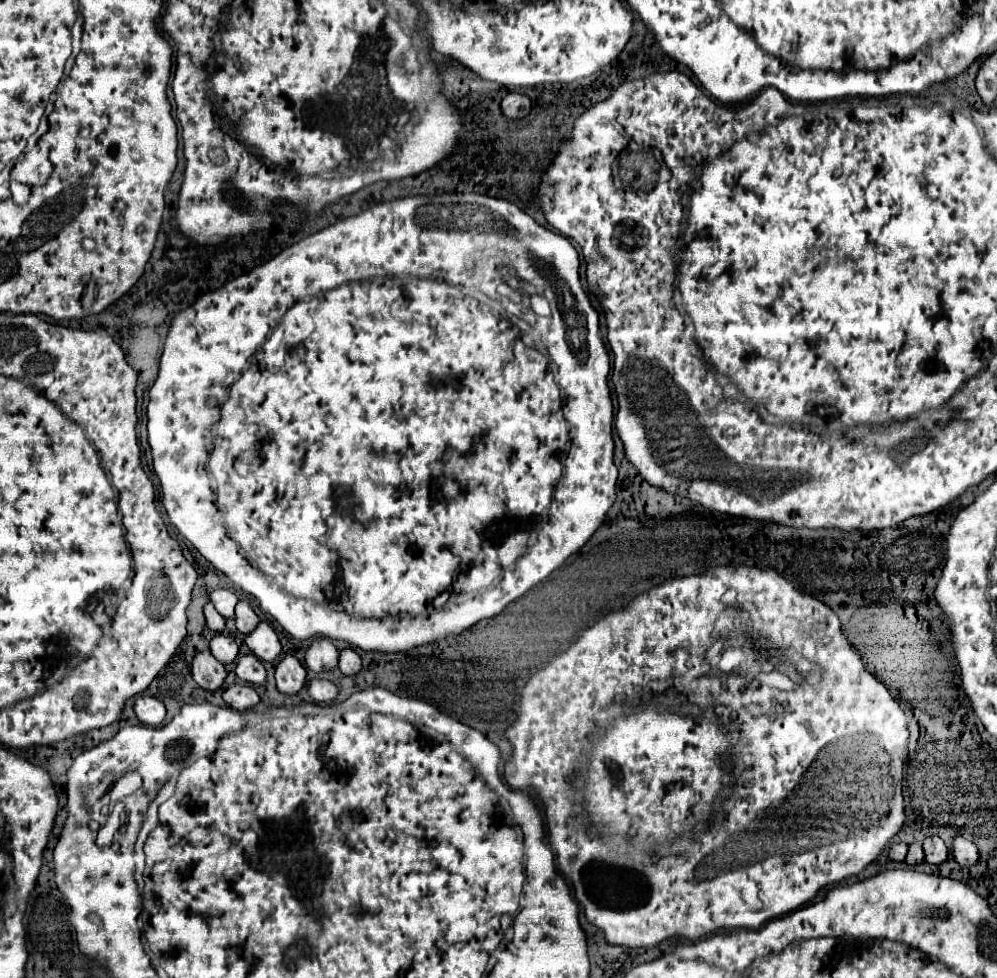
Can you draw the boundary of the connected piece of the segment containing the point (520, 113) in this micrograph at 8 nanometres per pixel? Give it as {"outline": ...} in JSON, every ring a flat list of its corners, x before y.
{"outline":[[509,93,503,101,501,101,501,111,507,119,519,121,525,115,529,115,531,111,531,99,527,95,519,95,519,93]]}

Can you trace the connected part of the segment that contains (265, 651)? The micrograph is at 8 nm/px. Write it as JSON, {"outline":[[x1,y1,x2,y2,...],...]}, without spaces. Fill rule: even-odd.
{"outline":[[263,621,255,627,255,631,251,631,251,635,245,637,245,643,261,661,275,661,281,653,281,645,275,631]]}

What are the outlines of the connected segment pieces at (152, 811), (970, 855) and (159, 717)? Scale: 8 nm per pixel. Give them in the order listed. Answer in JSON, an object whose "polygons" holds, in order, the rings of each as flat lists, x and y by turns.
{"polygons":[[[167,787,166,789,161,789,157,797,151,802,148,807,147,820,143,823,143,826,138,834,135,850,142,850,144,846,144,837,159,824,158,808,163,801,163,796,171,796,175,791,174,787]],[[955,837,953,839,953,857,961,865,973,865,973,863,977,863,979,853,977,853,975,843,967,841,965,837]],[[149,695,137,697,133,709,135,709,137,719,149,727,159,727,165,719,165,705,159,699,149,697]]]}

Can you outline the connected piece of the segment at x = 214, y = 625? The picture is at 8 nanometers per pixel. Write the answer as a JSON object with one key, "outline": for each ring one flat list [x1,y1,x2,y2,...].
{"outline":[[207,603,205,607,203,607,203,615,205,615,205,621,207,621,207,627,209,629,213,629,213,631,223,631,223,627,225,627,225,617,221,617,217,611,215,611,215,607,213,607,213,603]]}

